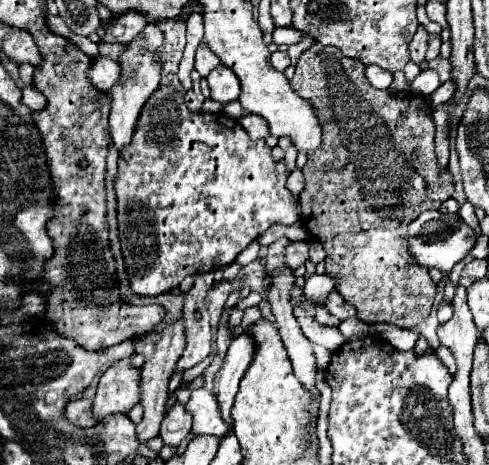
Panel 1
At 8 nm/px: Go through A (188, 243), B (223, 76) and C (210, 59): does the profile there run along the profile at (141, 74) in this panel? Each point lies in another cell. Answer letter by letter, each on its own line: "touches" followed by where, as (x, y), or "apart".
A: touches (138, 118)
B: apart
C: apart

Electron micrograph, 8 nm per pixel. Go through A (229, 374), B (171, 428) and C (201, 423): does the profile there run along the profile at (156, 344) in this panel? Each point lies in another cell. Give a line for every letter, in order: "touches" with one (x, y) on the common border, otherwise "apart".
A: apart
B: touches (160, 424)
C: apart

